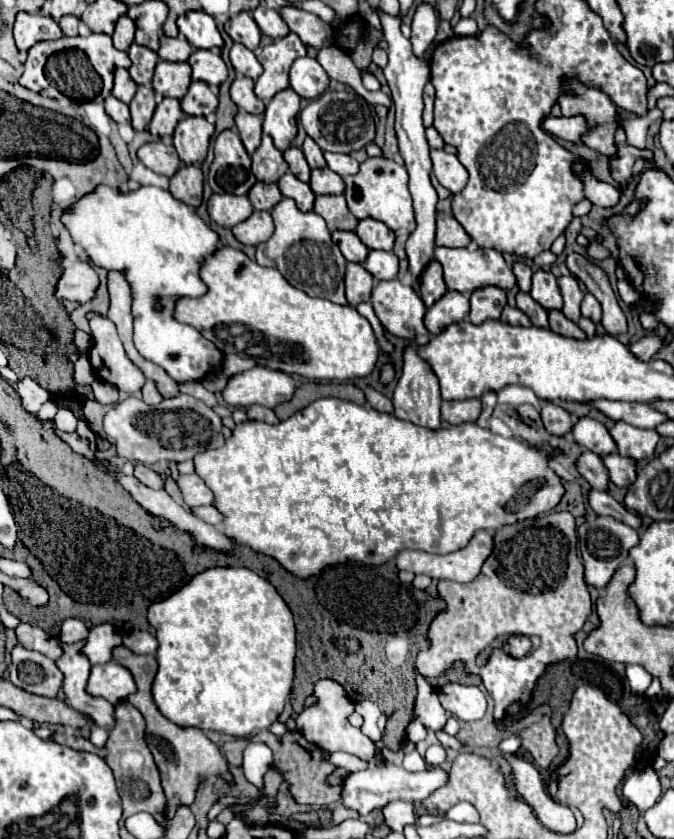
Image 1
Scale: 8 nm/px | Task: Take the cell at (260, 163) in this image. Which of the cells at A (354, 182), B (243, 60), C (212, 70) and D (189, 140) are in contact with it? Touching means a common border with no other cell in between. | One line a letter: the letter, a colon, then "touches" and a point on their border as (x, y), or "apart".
A: apart
B: apart
C: apart
D: apart

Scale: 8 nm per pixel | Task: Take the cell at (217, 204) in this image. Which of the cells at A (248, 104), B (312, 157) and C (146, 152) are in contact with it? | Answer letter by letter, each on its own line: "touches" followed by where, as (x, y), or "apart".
A: apart
B: apart
C: apart

